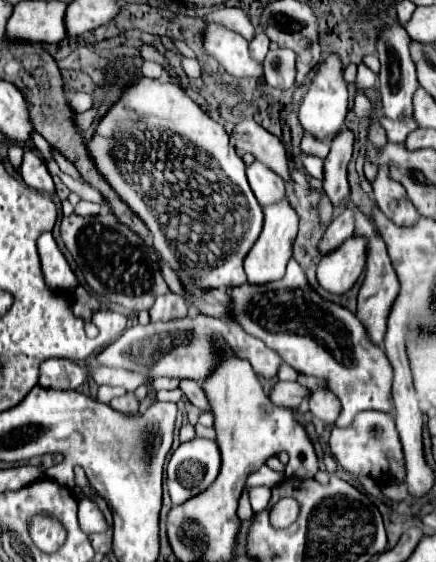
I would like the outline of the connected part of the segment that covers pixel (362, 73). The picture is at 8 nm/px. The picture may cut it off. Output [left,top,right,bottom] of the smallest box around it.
[356,64,378,89]

